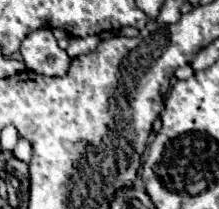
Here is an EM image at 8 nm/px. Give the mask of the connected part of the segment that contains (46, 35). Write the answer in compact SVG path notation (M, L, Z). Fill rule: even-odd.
M48 28L34 30L22 42L22 58L28 70L44 76L64 76L70 66L70 56L62 50Z

